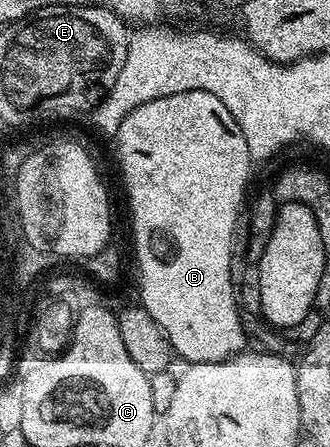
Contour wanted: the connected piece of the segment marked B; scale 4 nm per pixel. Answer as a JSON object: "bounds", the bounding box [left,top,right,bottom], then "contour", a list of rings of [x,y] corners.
{"bounds":[115,90,251,363],"contour":[[[206,90],[179,92],[175,96],[163,96],[139,104],[139,108],[135,108],[125,117],[123,124],[119,124],[115,141],[117,158],[121,161],[121,174],[125,177],[125,190],[129,193],[129,210],[133,213],[133,250],[137,253],[137,274],[141,277],[140,305],[144,306],[151,320],[155,320],[155,324],[167,336],[174,355],[178,359],[185,358],[186,363],[221,362],[225,358],[232,358],[234,354],[242,353],[247,346],[247,334],[245,338],[245,330],[241,327],[242,315],[239,313],[230,279],[230,239],[231,232],[239,224],[237,213],[240,212],[241,201],[245,198],[251,159],[247,152],[247,140],[243,140],[239,124],[235,124],[235,116],[231,116],[231,112],[223,108],[223,100],[219,100],[219,96],[211,96],[211,92]]]}

